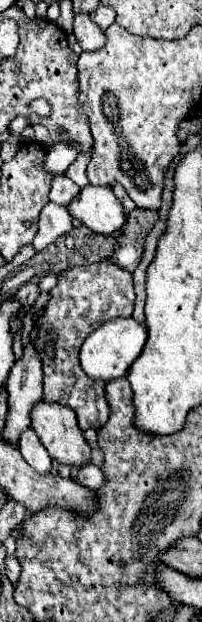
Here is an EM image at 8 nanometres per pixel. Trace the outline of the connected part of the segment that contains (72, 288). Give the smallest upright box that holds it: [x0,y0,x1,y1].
[34,261,134,429]

